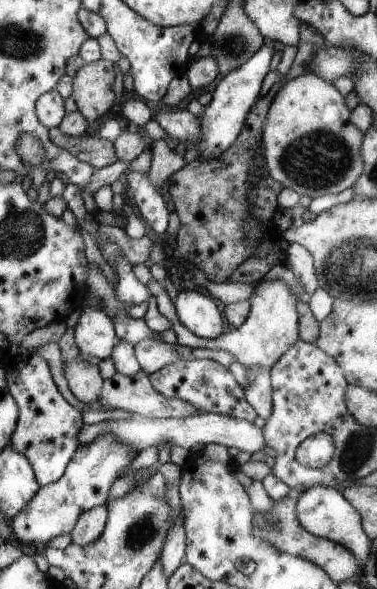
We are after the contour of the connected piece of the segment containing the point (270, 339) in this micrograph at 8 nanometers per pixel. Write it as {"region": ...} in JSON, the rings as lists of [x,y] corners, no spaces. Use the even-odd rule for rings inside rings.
{"region":[[[265,275],[258,282],[252,284],[252,289],[248,299],[251,309],[244,324],[238,328],[232,328],[228,331],[228,334],[220,334],[214,340],[212,338],[199,338],[180,323],[173,304],[173,292],[167,292],[158,283],[158,294],[152,293],[156,295],[158,311],[173,324],[178,345],[201,349],[226,350],[226,352],[230,352],[233,360],[242,364],[244,370],[252,370],[252,368],[271,370],[272,366],[275,366],[276,362],[287,353],[287,350],[299,340],[298,312],[296,310],[298,298],[290,292],[290,288],[282,278],[268,280]]]}

